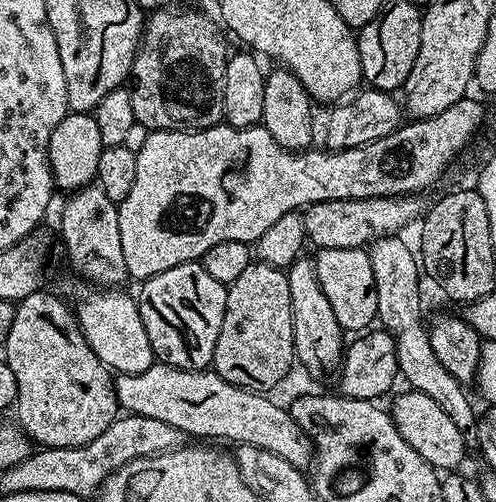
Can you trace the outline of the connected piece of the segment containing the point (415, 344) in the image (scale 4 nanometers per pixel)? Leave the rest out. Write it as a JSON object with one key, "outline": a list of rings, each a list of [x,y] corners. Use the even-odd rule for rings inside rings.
{"outline":[[[386,235],[370,244],[368,248],[372,261],[372,275],[376,277],[376,309],[377,322],[394,336],[396,341],[396,357],[398,373],[415,391],[424,393],[424,397],[432,397],[452,421],[464,433],[475,430],[476,410],[466,396],[467,388],[440,365],[436,358],[436,349],[430,344],[430,332],[427,324],[422,324],[422,287],[418,284],[420,276],[420,259],[410,252],[408,244],[398,235]]]}

